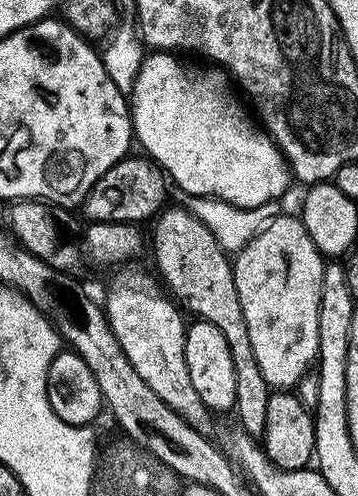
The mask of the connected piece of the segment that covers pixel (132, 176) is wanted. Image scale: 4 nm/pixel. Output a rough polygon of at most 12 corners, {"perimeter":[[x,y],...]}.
{"perimeter":[[126,156],[92,185],[87,221],[144,224],[165,207],[168,182]]}

